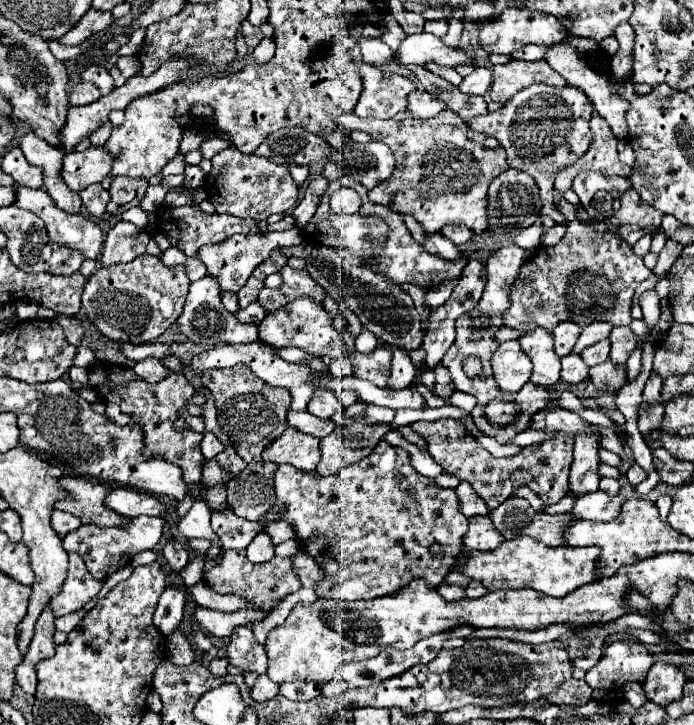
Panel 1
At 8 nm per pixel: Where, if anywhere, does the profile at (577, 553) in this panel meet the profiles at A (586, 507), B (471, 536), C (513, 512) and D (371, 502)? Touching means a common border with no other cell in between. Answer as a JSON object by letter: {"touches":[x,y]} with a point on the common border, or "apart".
{"A":"apart","B":{"touches":[485,550]},"C":{"touches":[534,539]},"D":{"touches":[456,561]}}

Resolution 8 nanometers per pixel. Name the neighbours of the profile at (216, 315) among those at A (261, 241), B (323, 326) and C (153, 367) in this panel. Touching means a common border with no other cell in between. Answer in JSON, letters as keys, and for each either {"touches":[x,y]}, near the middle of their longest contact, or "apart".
{"A":{"touches":[217,280]},"B":{"touches":[258,333]},"C":"apart"}

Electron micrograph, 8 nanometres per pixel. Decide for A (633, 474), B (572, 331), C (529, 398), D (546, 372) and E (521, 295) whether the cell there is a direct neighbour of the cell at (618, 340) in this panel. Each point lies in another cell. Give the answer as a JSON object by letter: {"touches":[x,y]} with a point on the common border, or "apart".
{"A":"apart","B":"apart","C":"apart","D":"apart","E":{"touches":[621,325]}}

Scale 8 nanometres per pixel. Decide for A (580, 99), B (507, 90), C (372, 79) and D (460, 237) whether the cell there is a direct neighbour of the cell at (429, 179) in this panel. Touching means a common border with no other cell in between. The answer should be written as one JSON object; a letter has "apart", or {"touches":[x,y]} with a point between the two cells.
{"A":{"touches":[476,130]},"B":"apart","C":{"touches":[391,117]},"D":{"touches":[460,224]}}

